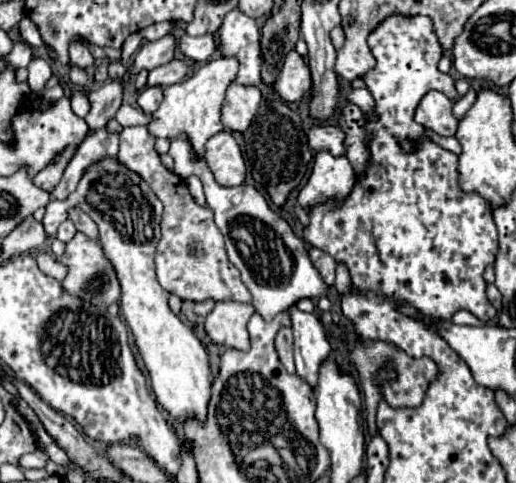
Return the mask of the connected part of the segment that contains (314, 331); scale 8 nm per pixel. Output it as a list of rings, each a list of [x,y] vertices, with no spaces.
[[[295,305],[289,309],[291,329],[295,335],[295,365],[297,375],[315,389],[319,381],[319,367],[331,355],[325,327],[313,313],[303,313]]]

